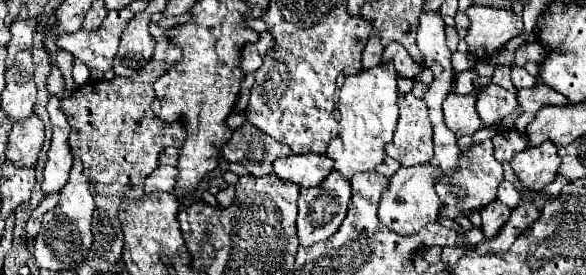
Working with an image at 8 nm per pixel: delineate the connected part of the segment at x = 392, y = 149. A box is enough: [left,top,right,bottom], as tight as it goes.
[386,91,432,167]

